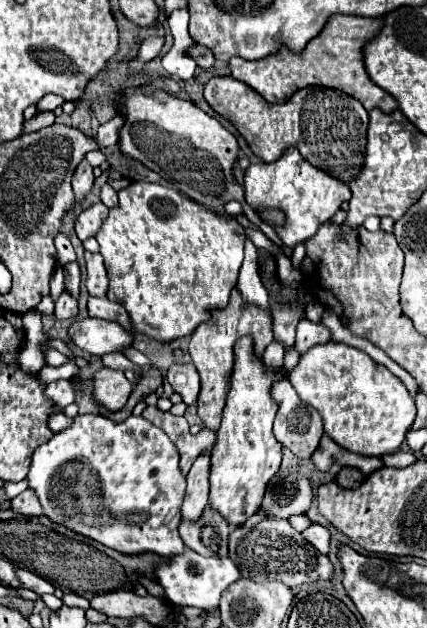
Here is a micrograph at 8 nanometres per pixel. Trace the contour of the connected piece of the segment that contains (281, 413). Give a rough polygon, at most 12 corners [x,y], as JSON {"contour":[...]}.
{"contour":[[287,377],[271,387],[275,437],[301,459],[323,435],[321,415]]}

